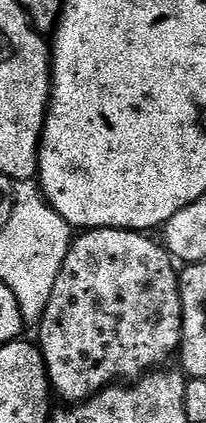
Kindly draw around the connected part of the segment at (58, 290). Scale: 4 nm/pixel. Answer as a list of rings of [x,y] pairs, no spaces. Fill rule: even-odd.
[[[100,226],[87,228],[83,234],[74,239],[71,250],[65,256],[65,264],[61,264],[61,272],[57,276],[57,284],[53,284],[53,296],[49,296],[49,304],[43,313],[43,319],[37,323],[39,338],[37,345],[43,351],[44,364],[47,365],[48,380],[50,387],[56,395],[64,398],[64,403],[78,404],[88,402],[90,398],[100,394],[108,386],[119,383],[131,384],[136,380],[168,365],[171,356],[178,355],[179,346],[183,343],[183,309],[181,308],[181,292],[179,291],[180,271],[173,261],[171,253],[166,246],[155,242],[146,233],[137,230],[114,230],[112,226]]]

